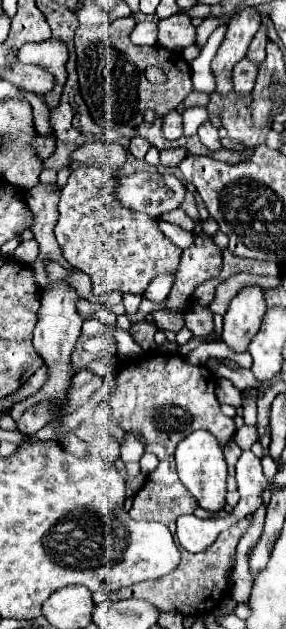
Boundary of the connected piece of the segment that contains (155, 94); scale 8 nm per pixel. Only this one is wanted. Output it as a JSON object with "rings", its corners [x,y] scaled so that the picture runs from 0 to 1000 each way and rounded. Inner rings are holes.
{"rings":[[[423,27],[388,33],[381,40],[353,43],[304,43],[276,40],[262,49],[262,78],[269,78],[269,116],[276,116],[276,135],[283,135],[283,151],[290,161],[311,170],[311,180],[339,199],[360,205],[402,208],[423,218],[472,218],[493,215],[507,218],[535,234],[549,237],[584,237],[584,234],[654,234],[675,246],[731,246],[738,253],[759,256],[794,256],[794,259],[836,259],[850,253],[871,253],[885,246],[885,237],[864,246],[836,246],[808,237],[759,237],[738,240],[717,231],[703,231],[696,218],[633,218],[612,227],[570,221],[563,215],[563,186],[626,170],[640,157],[675,145],[668,132],[668,107],[661,100],[612,81],[591,81],[563,75],[479,75],[451,65],[451,56],[472,43],[465,27]],[[521,103],[556,103],[570,116],[584,119],[584,135],[528,135],[507,122],[507,107]],[[528,173],[542,180],[535,196],[507,192],[507,176]]]}

